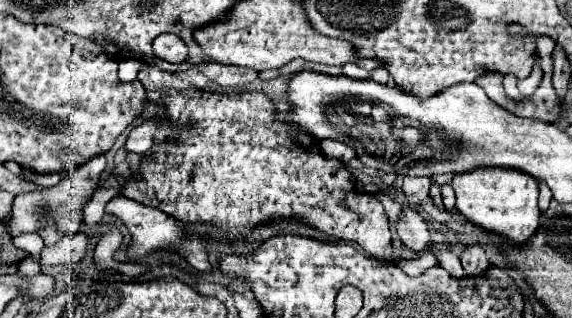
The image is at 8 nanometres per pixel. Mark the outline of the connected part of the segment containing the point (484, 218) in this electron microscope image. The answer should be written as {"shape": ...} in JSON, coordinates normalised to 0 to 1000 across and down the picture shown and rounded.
{"shape":[[[848,525],[830,531],[809,550],[795,550],[792,563],[795,594],[795,657],[827,708],[844,714],[848,726],[872,733],[886,745],[900,770],[921,764],[942,714],[946,664],[939,651],[939,569],[928,550],[914,550],[907,538],[872,531],[872,525]]]}

